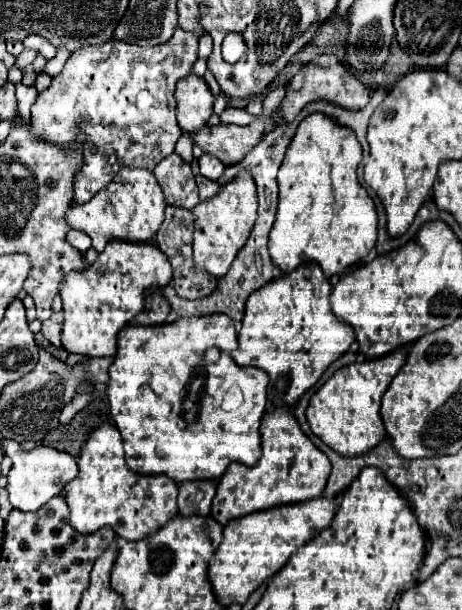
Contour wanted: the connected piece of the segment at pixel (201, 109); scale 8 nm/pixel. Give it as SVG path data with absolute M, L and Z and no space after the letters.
M194 74L180 80L176 86L176 120L182 132L194 134L206 126L208 118L212 116L214 96L206 82Z

